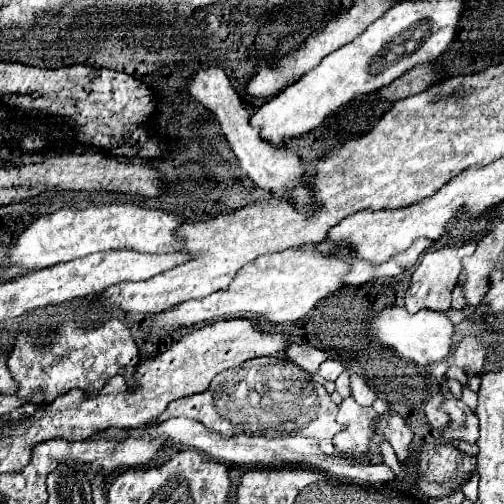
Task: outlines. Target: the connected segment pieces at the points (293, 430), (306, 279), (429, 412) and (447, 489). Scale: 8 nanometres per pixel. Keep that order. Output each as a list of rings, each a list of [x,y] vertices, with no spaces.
[[[260,357],[224,371],[212,379],[208,391],[172,401],[166,413],[162,413],[146,427],[156,427],[172,417],[188,417],[200,421],[204,427],[224,437],[254,437],[256,433],[264,433],[264,437],[274,439],[286,435],[302,435],[316,439],[324,453],[336,453],[332,437],[342,431],[342,425],[336,421],[336,413],[338,405],[330,399],[326,389],[314,381],[312,375],[286,359]]]
[[[292,247],[274,255],[264,255],[244,265],[226,289],[214,291],[204,299],[180,303],[164,313],[154,315],[150,331],[152,335],[164,339],[182,327],[194,327],[206,321],[266,319],[268,323],[290,323],[304,317],[320,299],[338,291],[344,285],[342,277],[346,271],[348,265],[342,257],[320,257],[318,253],[308,253],[308,249],[302,247]]]
[[[438,393],[426,403],[426,417],[432,429],[442,429],[448,425],[448,413],[442,409],[442,401],[444,397]]]
[[[424,443],[422,453],[418,455],[418,479],[416,491],[422,497],[442,499],[472,477],[476,471],[476,459],[466,457],[452,445],[432,445]]]

